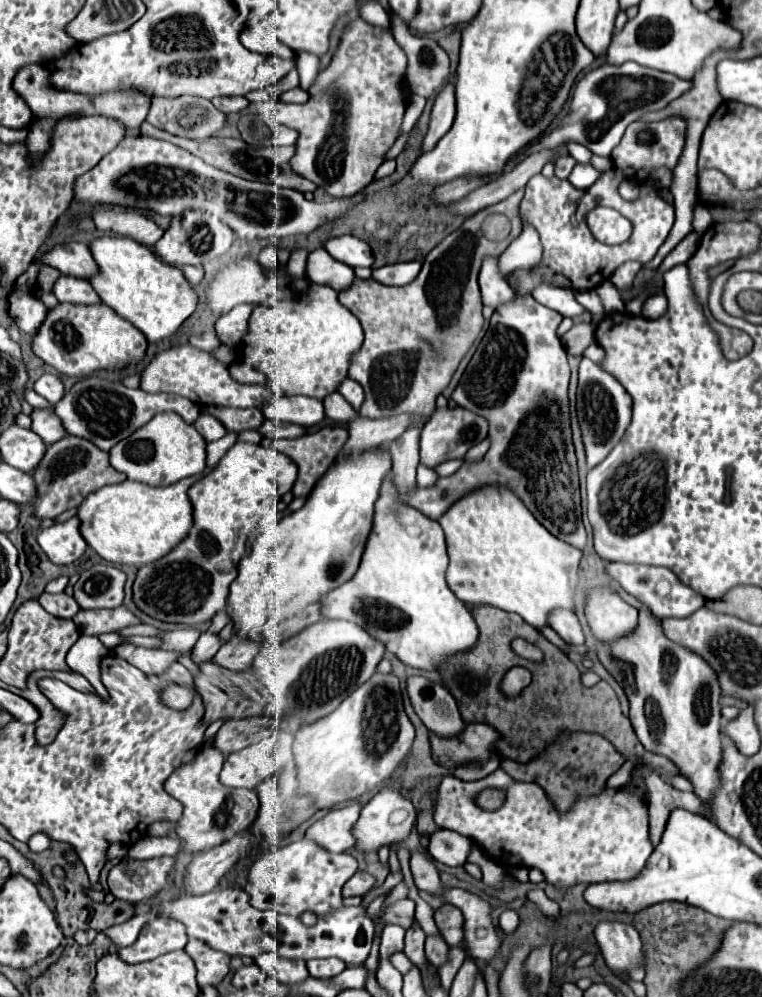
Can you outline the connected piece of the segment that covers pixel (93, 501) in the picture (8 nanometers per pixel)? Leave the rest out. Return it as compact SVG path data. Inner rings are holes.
M227 432L221 440L207 444L207 468L197 476L183 478L169 486L153 488L149 484L139 484L125 480L121 484L103 486L91 498L87 498L77 516L81 518L81 532L87 544L105 560L113 564L133 564L145 566L171 552L183 538L187 538L193 526L193 506L189 502L189 486L205 477L215 467L215 462L237 442L237 432Z

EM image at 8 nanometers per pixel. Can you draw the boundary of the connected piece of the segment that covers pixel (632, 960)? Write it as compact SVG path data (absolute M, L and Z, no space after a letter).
M599 922L595 938L607 966L617 974L627 974L631 980L643 980L641 938L639 932L625 922Z

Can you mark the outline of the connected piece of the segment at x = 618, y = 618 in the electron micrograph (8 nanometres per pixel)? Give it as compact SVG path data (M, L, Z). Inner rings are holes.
M607 588L589 590L585 614L597 640L607 644L631 634L639 624L637 608Z

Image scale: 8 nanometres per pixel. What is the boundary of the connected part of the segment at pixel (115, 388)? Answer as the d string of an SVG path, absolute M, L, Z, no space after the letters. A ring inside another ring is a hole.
M103 378L79 380L55 404L55 414L61 418L65 430L71 436L79 436L93 442L101 450L113 448L117 442L131 436L137 428L141 428L147 420L151 420L155 414L161 414L161 412L175 412L187 424L193 424L195 418L199 416L199 406L177 394L149 394L149 392L143 392L141 388L133 390Z

